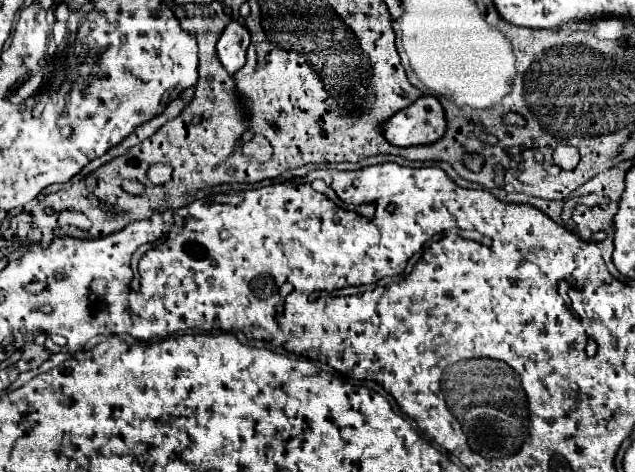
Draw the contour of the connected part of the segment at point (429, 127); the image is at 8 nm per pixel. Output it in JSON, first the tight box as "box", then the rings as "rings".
{"box":[384,95,446,145],"rings":[[[424,95],[410,107],[398,111],[384,125],[384,137],[392,145],[426,145],[446,133],[446,115],[434,95]]]}

